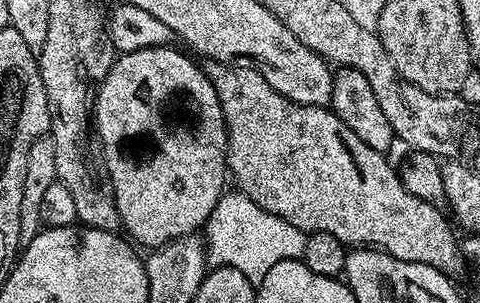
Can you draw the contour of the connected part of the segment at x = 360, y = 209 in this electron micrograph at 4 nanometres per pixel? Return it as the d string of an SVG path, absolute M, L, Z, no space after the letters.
M205 63L202 71L207 76L209 83L212 84L213 90L216 92L216 98L220 103L220 110L223 116L223 131L228 131L228 140L226 139L226 168L236 179L235 187L250 197L254 202L258 202L258 206L262 206L270 214L278 214L278 218L282 218L286 222L290 222L290 226L298 226L305 234L309 232L325 232L326 234L334 234L334 238L338 238L345 246L375 246L381 252L389 252L391 256L402 258L406 262L418 262L426 266L434 266L439 272L445 274L453 274L462 265L462 257L460 254L460 246L458 236L452 233L453 225L450 223L449 217L439 212L437 205L431 200L423 200L410 194L409 190L404 188L397 169L388 165L388 156L383 152L376 152L370 146L366 146L353 132L346 131L344 124L336 117L336 113L324 106L315 104L299 104L290 101L282 94L274 91L264 81L263 74L257 68L243 68L234 66L229 71L220 69L219 65Z

